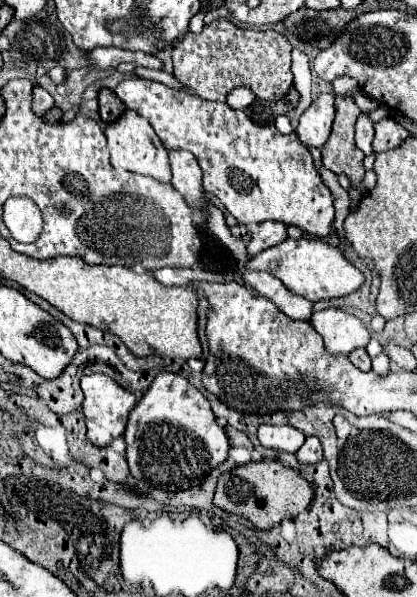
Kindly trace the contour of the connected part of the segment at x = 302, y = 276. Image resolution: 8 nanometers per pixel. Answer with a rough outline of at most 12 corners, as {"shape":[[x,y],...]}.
{"shape":[[310,236],[250,258],[310,302],[342,298],[364,274]]}

